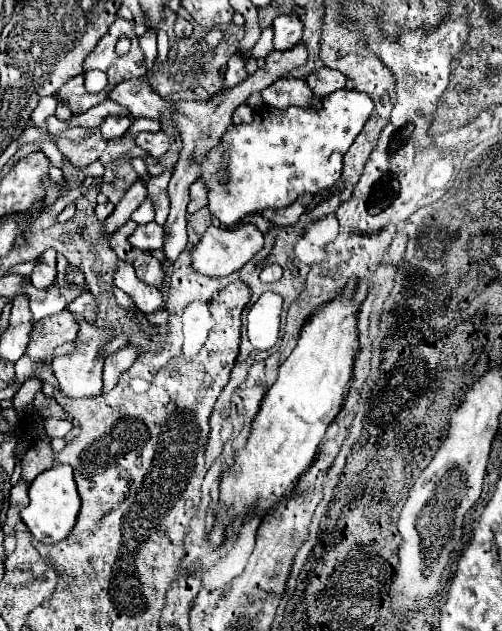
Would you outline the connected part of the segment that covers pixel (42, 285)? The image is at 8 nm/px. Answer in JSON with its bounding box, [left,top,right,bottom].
[30,249,56,291]

